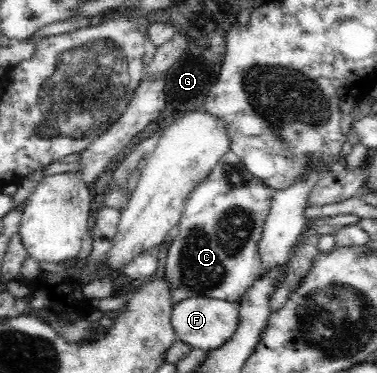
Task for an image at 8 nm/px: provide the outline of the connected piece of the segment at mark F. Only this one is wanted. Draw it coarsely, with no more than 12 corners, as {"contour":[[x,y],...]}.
{"contour":[[191,297],[170,325],[191,348],[214,350],[234,335],[239,304]]}

